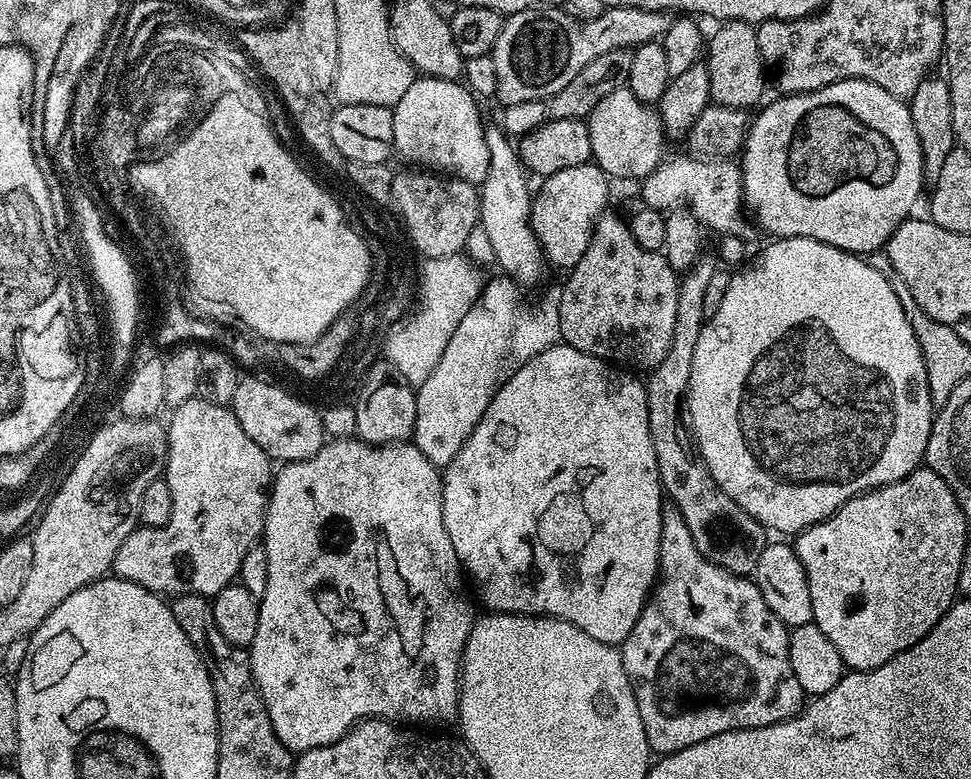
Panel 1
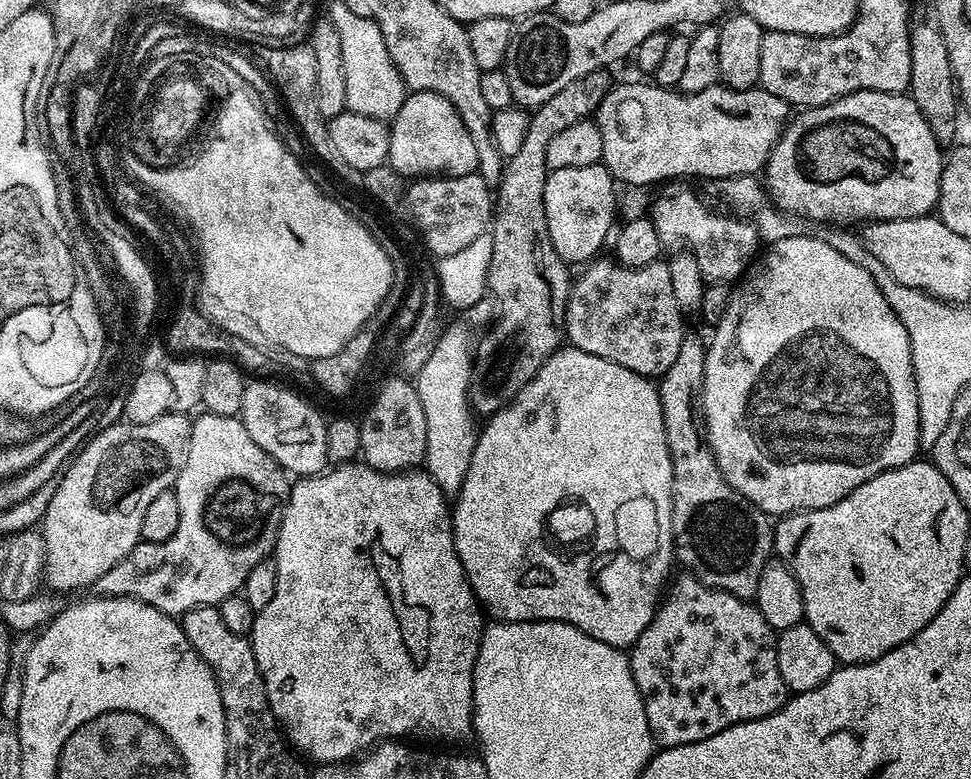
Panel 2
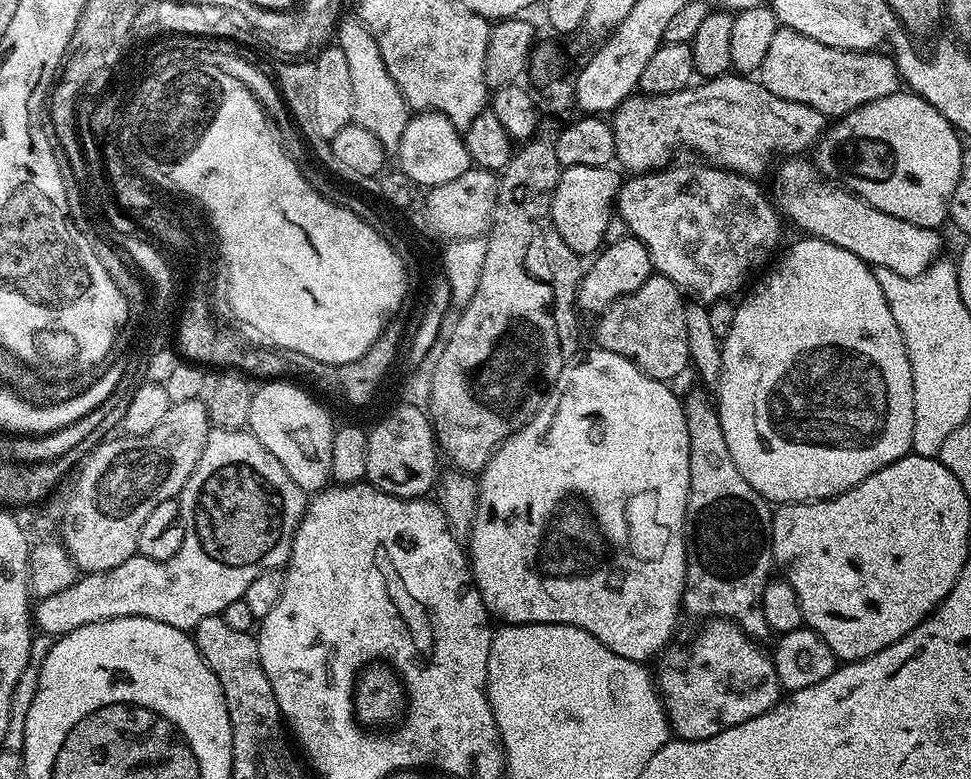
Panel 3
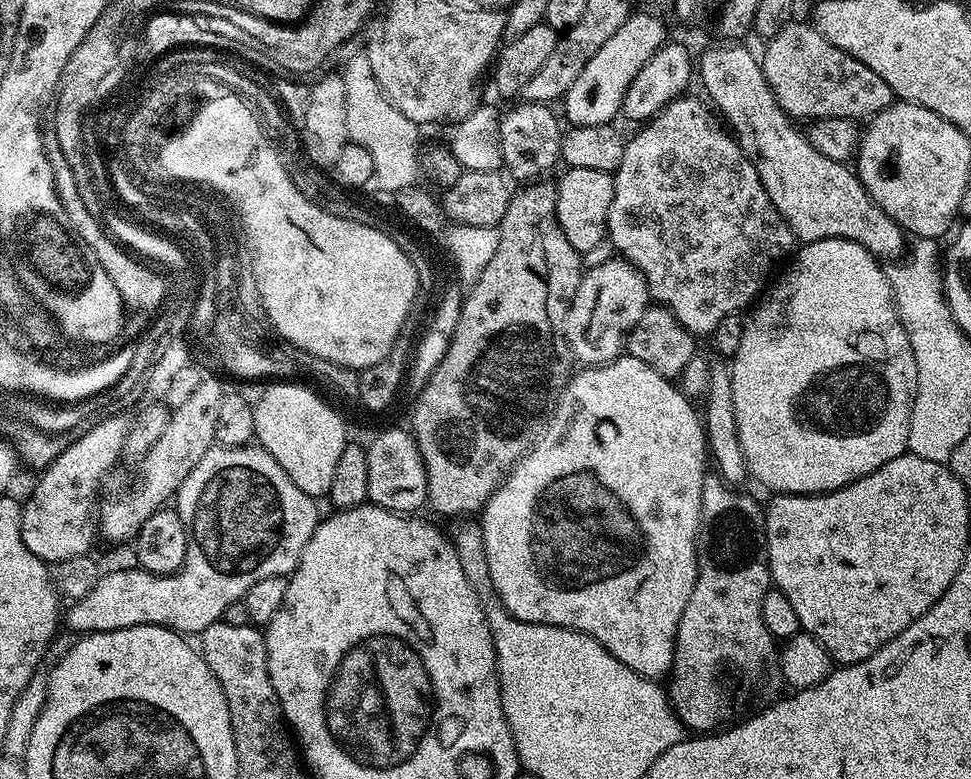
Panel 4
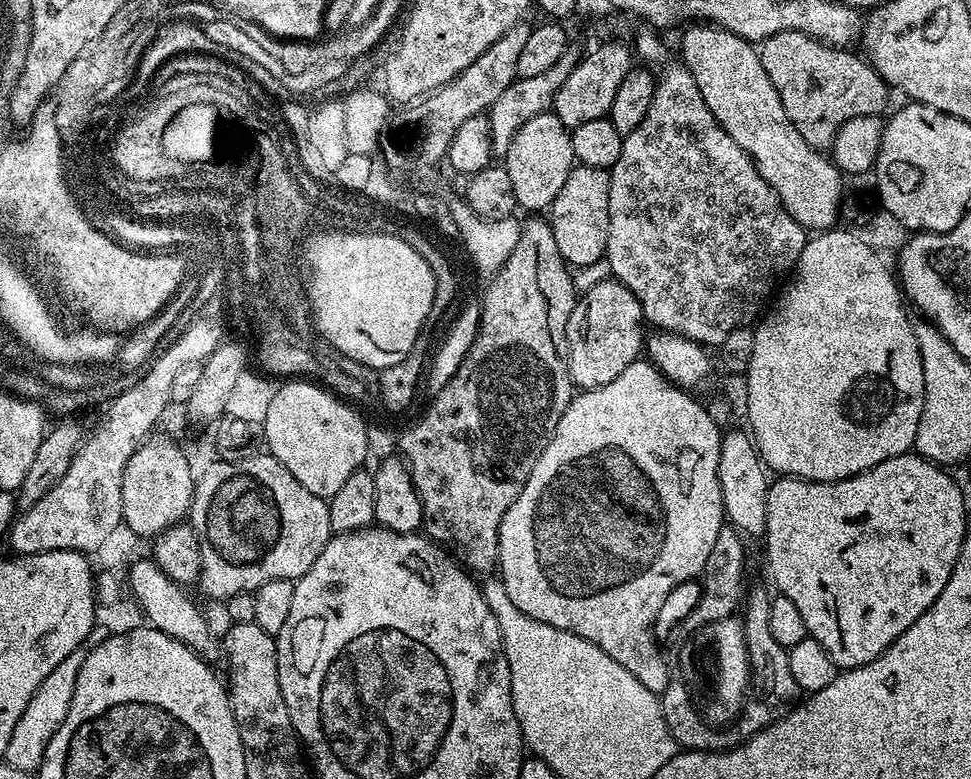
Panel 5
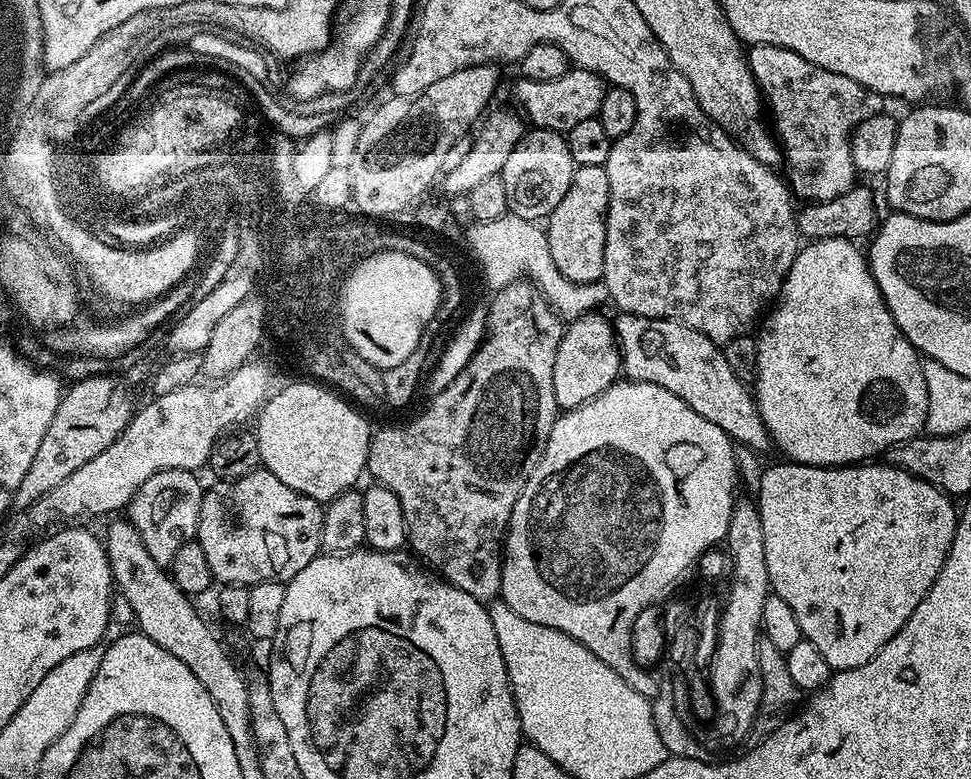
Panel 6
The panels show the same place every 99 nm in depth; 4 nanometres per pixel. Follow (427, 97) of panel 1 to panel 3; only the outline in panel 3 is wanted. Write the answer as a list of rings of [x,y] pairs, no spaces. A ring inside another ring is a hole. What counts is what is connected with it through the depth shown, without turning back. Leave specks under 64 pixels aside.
[[[421,112],[413,115],[403,130],[396,155],[398,169],[421,188],[444,185],[468,172],[472,166],[461,131],[440,112]]]

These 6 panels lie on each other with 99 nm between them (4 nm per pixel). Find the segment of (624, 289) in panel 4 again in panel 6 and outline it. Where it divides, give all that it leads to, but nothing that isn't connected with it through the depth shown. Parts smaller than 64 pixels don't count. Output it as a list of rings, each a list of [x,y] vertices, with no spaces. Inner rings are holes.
[[[599,311],[587,312],[565,327],[558,354],[554,358],[554,398],[557,409],[577,408],[590,402],[611,384],[617,383],[621,375],[620,343],[616,341],[613,321],[600,315]]]

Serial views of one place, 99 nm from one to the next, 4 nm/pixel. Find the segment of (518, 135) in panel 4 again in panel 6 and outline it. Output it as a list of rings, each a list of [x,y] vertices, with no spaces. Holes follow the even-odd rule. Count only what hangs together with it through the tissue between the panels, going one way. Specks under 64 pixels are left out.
[[[548,128],[525,131],[518,146],[510,150],[510,158],[506,158],[506,166],[502,166],[499,174],[502,186],[506,186],[509,213],[533,222],[543,221],[570,188],[573,167],[570,146],[561,133]]]

